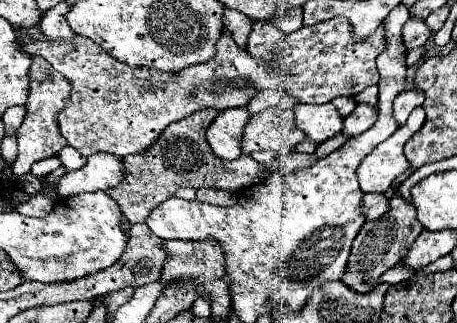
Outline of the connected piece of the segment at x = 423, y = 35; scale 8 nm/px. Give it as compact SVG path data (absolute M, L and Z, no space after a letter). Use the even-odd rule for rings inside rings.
M408 19L406 25L404 25L404 29L402 29L402 39L404 39L406 51L422 47L428 41L430 35L432 35L432 31L426 27L424 21L420 21L420 19Z

